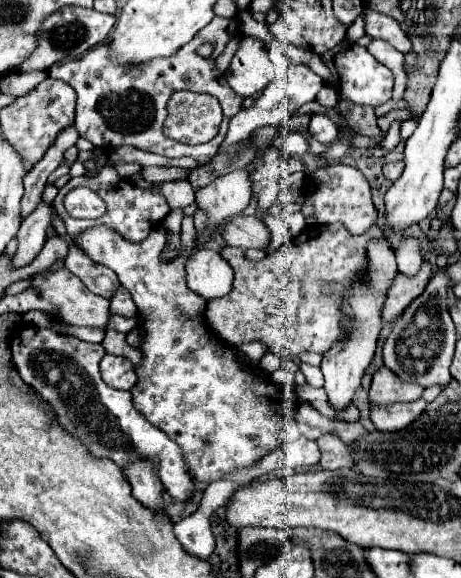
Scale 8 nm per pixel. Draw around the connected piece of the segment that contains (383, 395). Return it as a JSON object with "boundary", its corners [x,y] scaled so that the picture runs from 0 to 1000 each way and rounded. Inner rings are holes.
{"boundary":[[[831,631],[809,649],[800,690],[835,701],[835,697],[857,697],[857,694],[900,694],[913,687],[913,680],[918,680],[913,666],[870,659],[857,645],[848,645],[848,638]]]}

